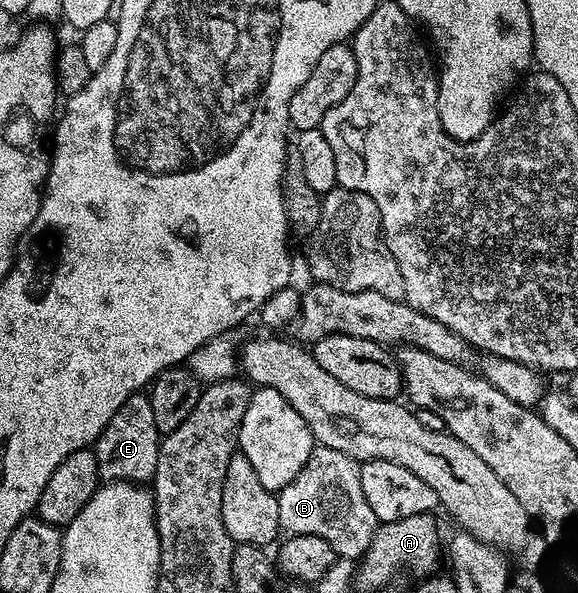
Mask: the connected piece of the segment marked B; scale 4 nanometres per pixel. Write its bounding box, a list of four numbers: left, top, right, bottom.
[276,445,378,560]

